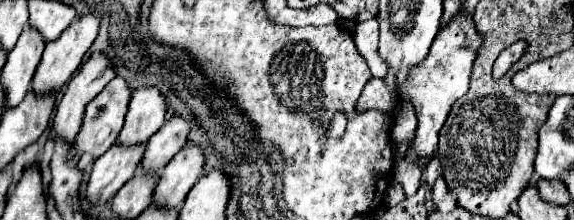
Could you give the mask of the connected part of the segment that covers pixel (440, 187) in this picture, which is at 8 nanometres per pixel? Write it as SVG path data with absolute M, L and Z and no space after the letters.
M438 174L438 178L436 178L436 182L434 182L434 186L432 186L432 200L438 204L442 198L444 198L444 194L448 192L448 186L446 186L446 180L442 178L442 174Z

